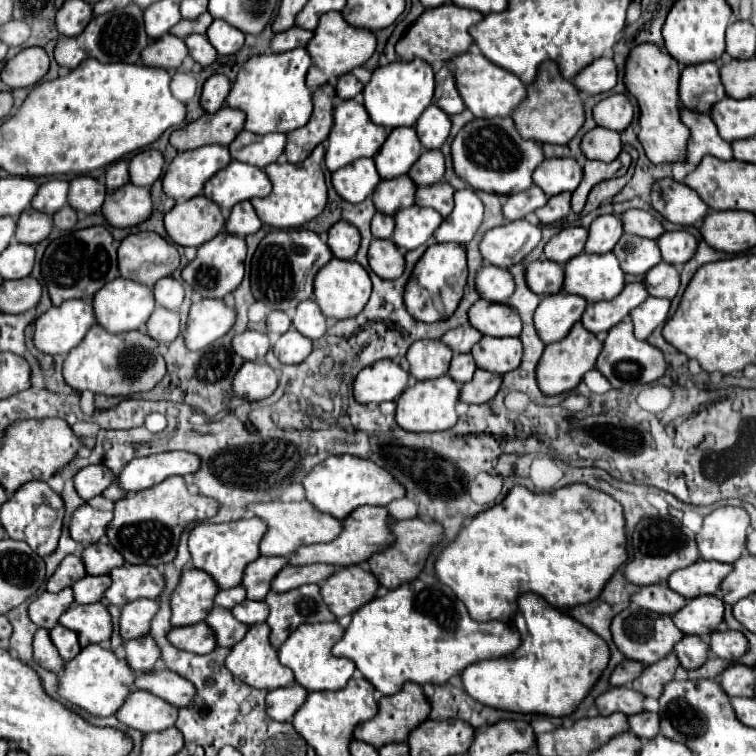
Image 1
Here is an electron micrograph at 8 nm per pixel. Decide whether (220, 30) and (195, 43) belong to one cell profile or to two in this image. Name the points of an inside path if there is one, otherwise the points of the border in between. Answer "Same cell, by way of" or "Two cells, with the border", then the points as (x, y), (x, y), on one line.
Two cells, with the border (206, 34), (209, 38), (209, 41), (211, 42), (211, 45), (213, 45), (213, 47), (215, 47), (215, 49), (217, 50), (218, 56)

